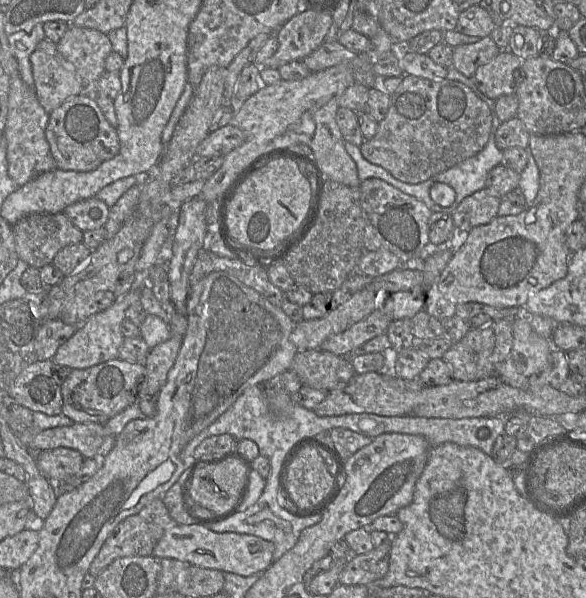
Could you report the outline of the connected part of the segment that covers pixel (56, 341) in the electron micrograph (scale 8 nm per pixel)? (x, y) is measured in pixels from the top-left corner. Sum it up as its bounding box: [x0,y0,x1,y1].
[35,319,78,360]

